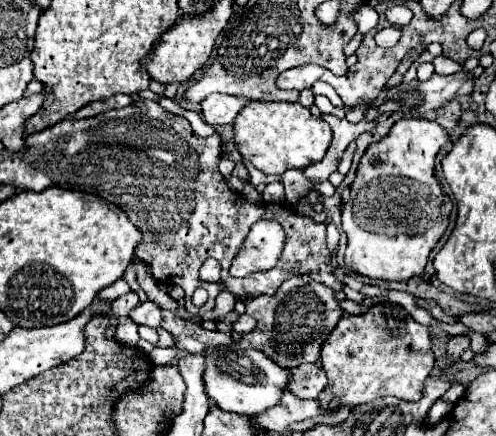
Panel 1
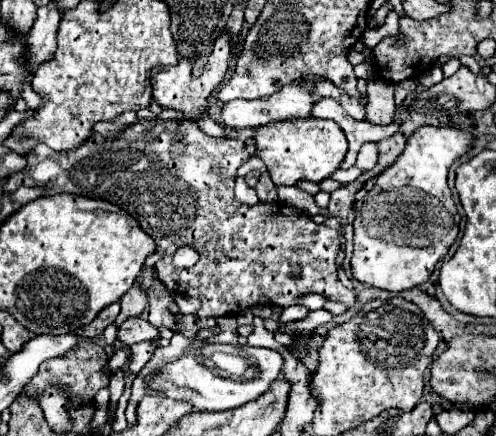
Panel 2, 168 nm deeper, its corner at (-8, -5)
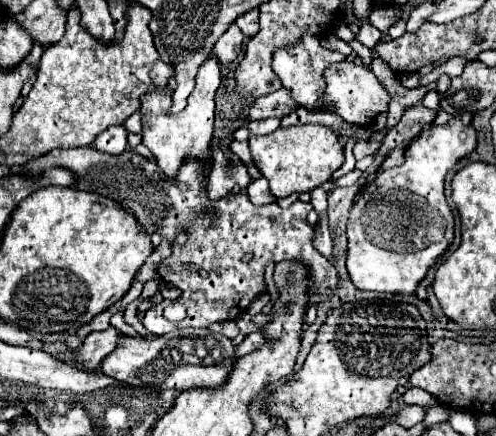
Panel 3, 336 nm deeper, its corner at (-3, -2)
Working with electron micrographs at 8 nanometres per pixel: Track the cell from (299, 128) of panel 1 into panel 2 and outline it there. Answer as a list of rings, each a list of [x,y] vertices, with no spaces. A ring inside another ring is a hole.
[[[314,116],[300,120],[280,120],[276,124],[264,124],[254,130],[258,156],[268,166],[274,184],[294,186],[298,180],[320,182],[328,178],[346,156],[346,140],[342,128],[332,120],[320,120]]]

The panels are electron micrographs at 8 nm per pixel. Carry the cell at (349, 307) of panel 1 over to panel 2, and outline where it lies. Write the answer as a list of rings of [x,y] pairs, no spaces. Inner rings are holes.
[[[320,308],[320,310],[310,312],[304,320],[288,322],[288,324],[282,328],[282,332],[286,332],[286,334],[290,334],[290,332],[294,332],[294,330],[300,330],[300,332],[312,332],[312,330],[316,330],[318,326],[328,324],[330,320],[334,320],[334,314],[328,312],[328,310],[324,310],[324,308]]]

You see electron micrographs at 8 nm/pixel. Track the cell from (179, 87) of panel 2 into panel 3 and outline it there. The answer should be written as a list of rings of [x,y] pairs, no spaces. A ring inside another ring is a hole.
[[[209,57],[199,73],[197,73],[197,85],[193,89],[193,93],[187,99],[187,107],[181,113],[171,115],[169,107],[171,107],[171,89],[155,89],[153,93],[147,93],[141,97],[141,137],[143,137],[143,145],[153,153],[153,159],[157,161],[159,169],[175,179],[179,173],[179,167],[183,165],[185,159],[197,159],[203,163],[205,173],[209,173],[209,165],[211,165],[211,141],[213,141],[213,111],[215,111],[215,91],[221,85],[221,69],[215,57]]]

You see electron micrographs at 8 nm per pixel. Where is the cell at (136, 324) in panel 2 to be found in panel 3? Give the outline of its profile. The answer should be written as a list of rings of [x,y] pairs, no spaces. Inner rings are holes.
[[[109,327],[105,331],[93,331],[85,337],[73,361],[87,371],[95,371],[99,369],[101,359],[117,347],[117,339],[119,339],[119,331],[115,327]]]

